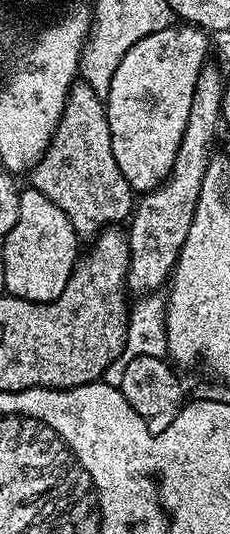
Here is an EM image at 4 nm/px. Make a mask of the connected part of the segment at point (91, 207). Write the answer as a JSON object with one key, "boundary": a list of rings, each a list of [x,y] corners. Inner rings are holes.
{"boundary":[[[76,81],[67,93],[67,103],[49,148],[30,170],[30,178],[30,189],[49,196],[57,209],[69,216],[69,224],[73,224],[80,239],[94,239],[103,230],[118,227],[130,219],[133,191],[113,157],[107,108],[104,99],[87,82]]]}

